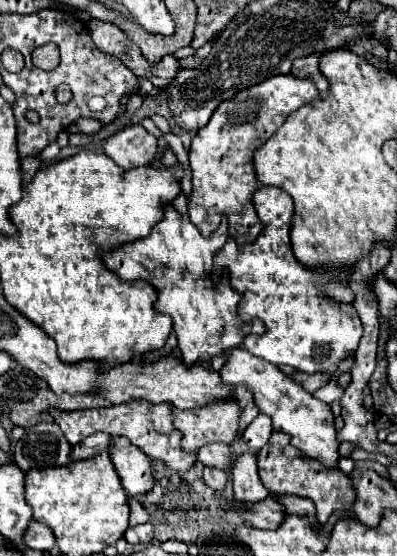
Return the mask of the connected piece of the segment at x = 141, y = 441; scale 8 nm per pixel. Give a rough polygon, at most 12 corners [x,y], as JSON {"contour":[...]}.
{"contour":[[128,400],[100,410],[50,408],[70,444],[124,436],[172,472],[188,472],[172,404]]}

